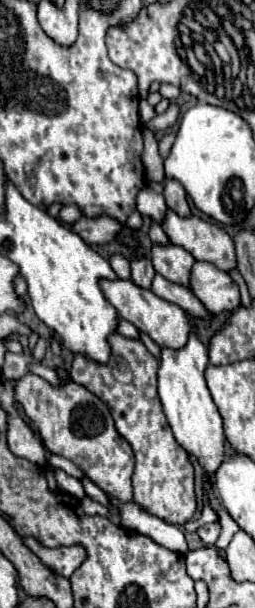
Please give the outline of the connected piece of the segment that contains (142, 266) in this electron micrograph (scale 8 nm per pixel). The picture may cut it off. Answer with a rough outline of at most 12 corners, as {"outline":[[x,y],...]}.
{"outline":[[151,259],[131,261],[131,279],[151,289],[155,269]]}

